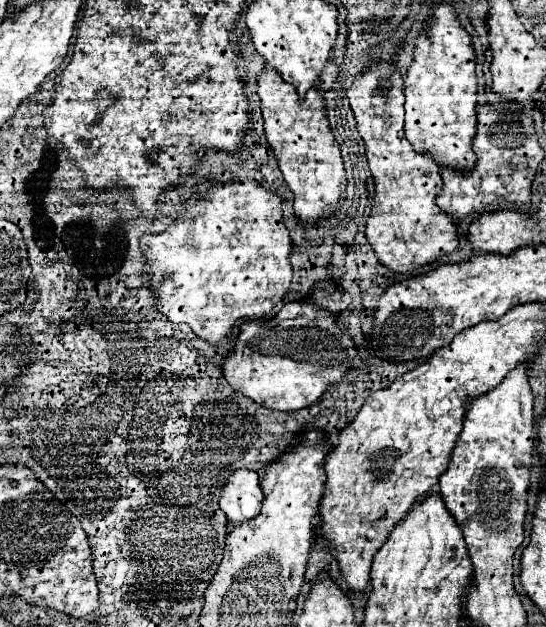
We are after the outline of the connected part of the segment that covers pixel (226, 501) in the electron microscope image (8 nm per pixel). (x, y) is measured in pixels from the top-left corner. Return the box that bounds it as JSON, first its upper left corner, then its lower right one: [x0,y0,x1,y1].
[219,469,263,523]

